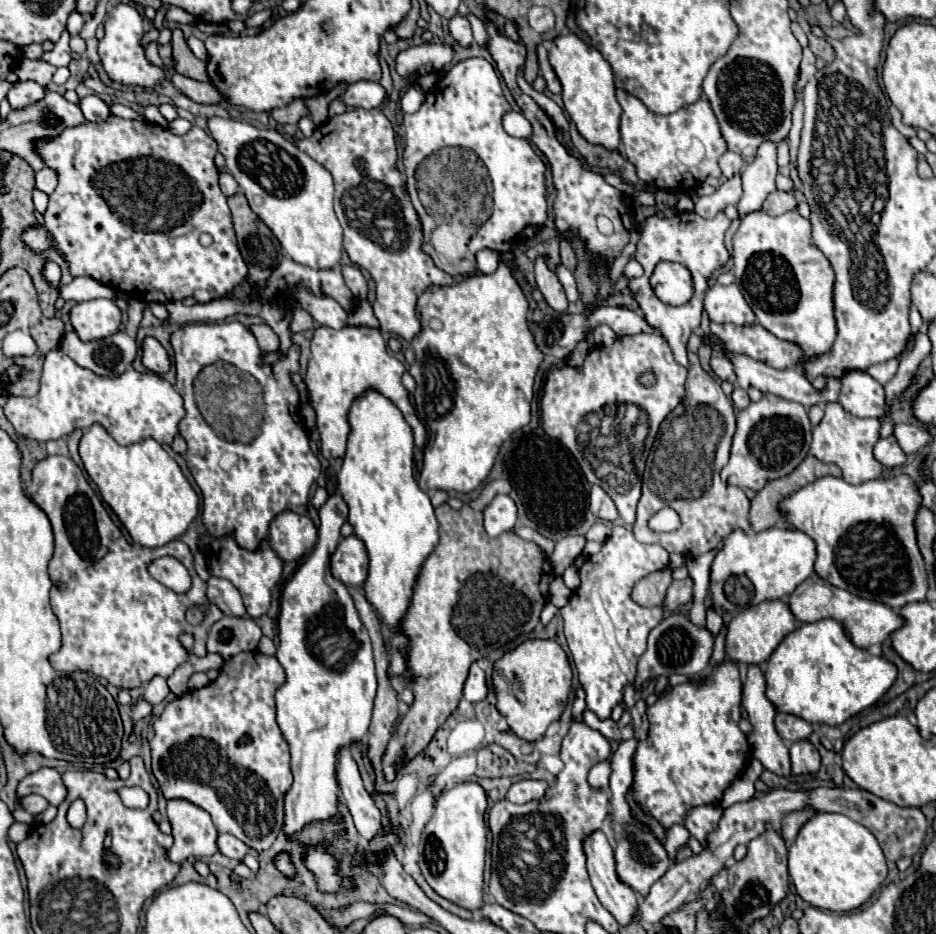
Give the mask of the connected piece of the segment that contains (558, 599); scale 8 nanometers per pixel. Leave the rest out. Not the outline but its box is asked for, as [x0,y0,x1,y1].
[550,576,572,608]

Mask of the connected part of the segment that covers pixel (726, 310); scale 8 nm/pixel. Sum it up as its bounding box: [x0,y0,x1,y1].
[704,284,756,324]

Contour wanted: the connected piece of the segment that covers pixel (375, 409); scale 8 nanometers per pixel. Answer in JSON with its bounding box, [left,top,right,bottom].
[338,388,438,678]

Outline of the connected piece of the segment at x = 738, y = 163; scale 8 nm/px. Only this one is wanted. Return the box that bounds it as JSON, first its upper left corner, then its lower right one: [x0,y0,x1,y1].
[720,152,744,178]

